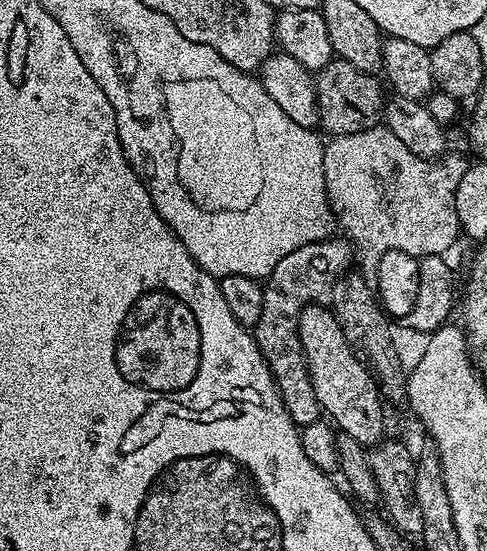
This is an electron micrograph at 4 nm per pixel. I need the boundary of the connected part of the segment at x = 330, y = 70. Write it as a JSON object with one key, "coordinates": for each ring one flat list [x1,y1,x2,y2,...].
{"coordinates":[[334,57,322,70,316,71,317,109,319,126,326,135,336,136,363,132,378,125,383,118,382,83,374,75,355,68,355,64,347,64,347,60]]}

